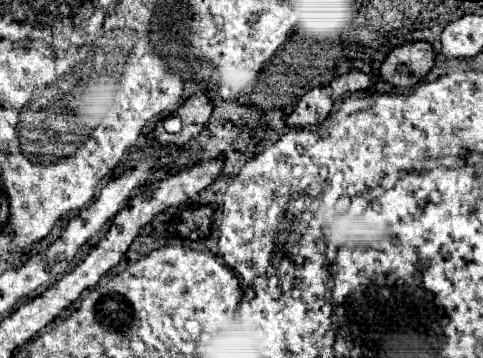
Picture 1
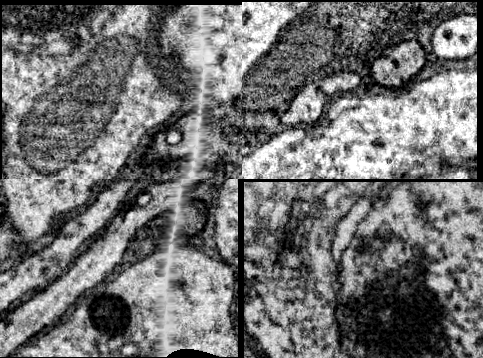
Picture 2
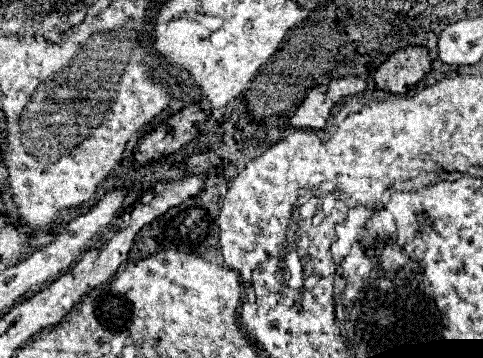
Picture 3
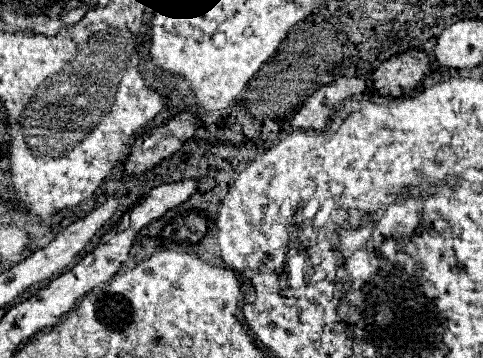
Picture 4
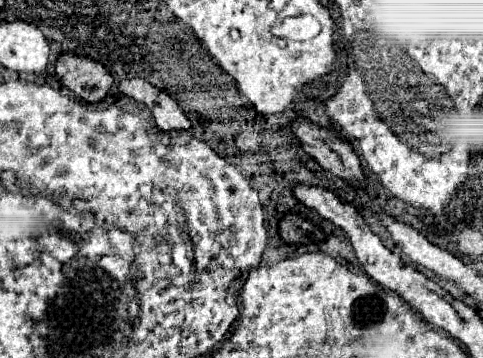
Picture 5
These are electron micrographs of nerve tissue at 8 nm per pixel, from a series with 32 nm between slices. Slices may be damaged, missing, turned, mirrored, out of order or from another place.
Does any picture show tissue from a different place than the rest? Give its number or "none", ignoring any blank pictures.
none

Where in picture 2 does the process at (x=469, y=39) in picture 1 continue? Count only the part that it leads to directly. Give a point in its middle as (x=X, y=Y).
(x=456, y=38)

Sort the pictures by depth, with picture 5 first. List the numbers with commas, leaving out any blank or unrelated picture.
5, 4, 3, 2, 1

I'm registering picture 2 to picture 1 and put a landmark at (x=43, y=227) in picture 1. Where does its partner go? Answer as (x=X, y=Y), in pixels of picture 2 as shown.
(x=39, y=229)

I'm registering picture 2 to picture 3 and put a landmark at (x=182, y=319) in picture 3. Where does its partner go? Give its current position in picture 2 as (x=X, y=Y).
(x=175, y=313)

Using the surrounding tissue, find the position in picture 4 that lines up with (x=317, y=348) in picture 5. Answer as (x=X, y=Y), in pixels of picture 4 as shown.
(x=165, y=348)

